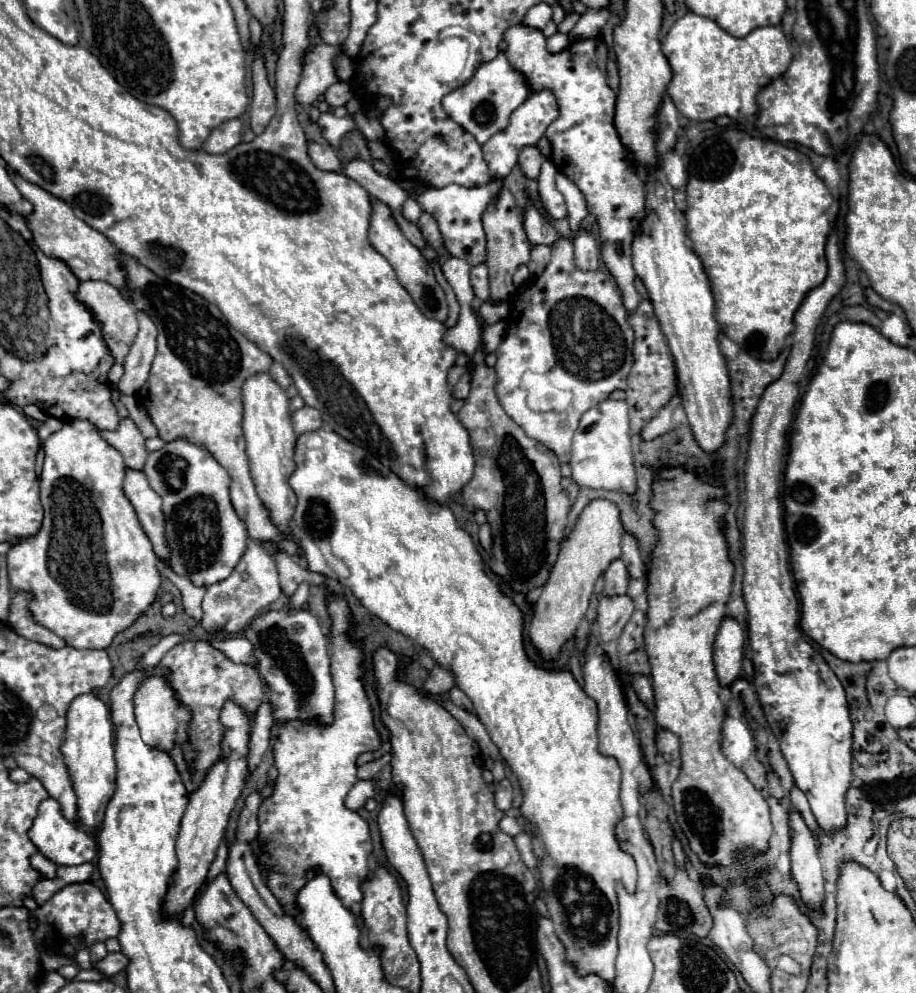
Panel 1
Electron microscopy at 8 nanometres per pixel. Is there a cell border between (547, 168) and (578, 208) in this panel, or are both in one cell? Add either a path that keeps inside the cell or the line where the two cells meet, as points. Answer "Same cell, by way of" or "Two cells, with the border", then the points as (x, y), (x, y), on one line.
Two cells, with the border (558, 173), (556, 175), (556, 187), (557, 190), (559, 190), (559, 192), (561, 192), (561, 194), (563, 194), (564, 196), (568, 212), (567, 220)

